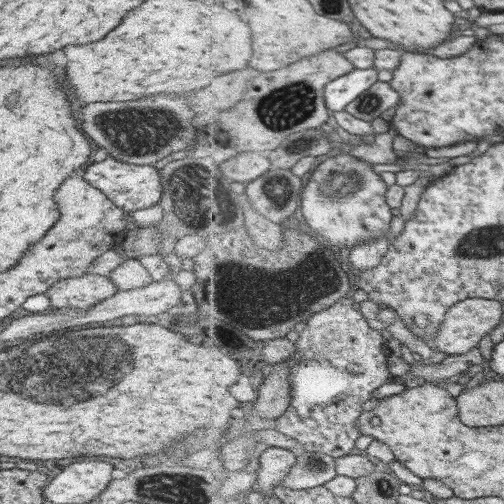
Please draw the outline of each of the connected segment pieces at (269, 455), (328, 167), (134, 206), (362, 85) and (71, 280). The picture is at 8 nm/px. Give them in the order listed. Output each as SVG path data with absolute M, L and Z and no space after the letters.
M271 447L263 454L257 454L260 468L256 472L259 488L267 494L274 494L275 486L285 478L298 461L298 454L285 448Z
M342 154L322 162L303 190L300 205L305 230L339 248L353 248L385 238L393 220L392 208L387 203L388 188L387 182L383 182L367 161Z
M109 156L100 162L90 161L82 168L83 180L89 186L103 192L113 205L127 213L148 208L159 202L162 188L157 171L152 165L127 164Z
M375 66L363 70L356 68L353 72L336 78L325 87L326 105L332 111L346 110L356 98L369 90L379 80Z
M81 274L54 282L44 294L49 298L51 307L76 308L82 315L92 304L113 296L117 291L118 288L106 275Z

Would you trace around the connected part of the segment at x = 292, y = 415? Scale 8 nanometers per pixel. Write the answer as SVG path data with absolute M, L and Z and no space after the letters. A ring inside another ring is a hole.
M349 298L315 313L299 335L295 348L302 358L293 370L292 403L280 417L279 430L293 438L293 430L299 422L301 434L297 436L305 450L310 448L311 451L333 455L335 458L347 456L362 434L358 420L364 413L363 404L371 400L371 394L379 386L394 378L387 368L390 357L388 341L383 334L369 326L367 318ZM307 356L311 366L299 368L303 362L307 362Z

